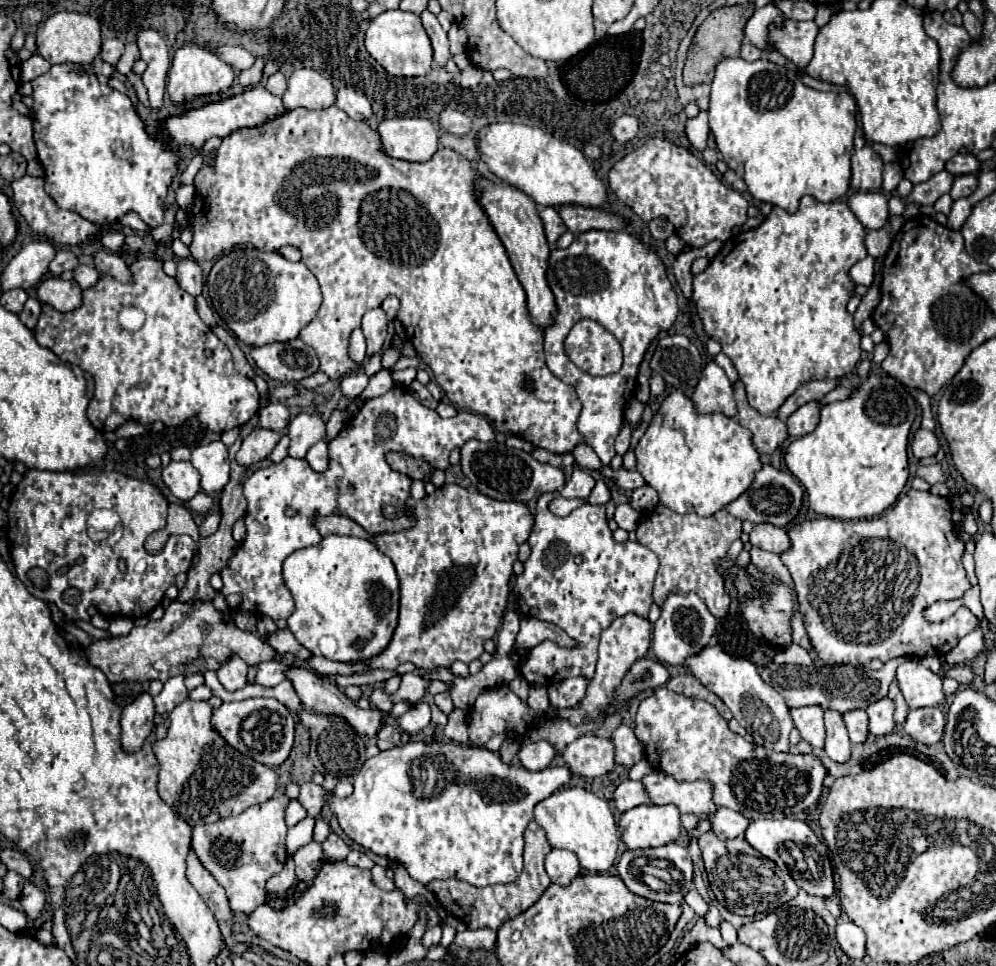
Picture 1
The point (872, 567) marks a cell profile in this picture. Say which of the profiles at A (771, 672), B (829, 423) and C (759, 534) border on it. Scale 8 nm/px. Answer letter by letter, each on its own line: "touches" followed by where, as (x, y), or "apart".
A: touches (847, 664)
B: touches (858, 518)
C: touches (790, 541)

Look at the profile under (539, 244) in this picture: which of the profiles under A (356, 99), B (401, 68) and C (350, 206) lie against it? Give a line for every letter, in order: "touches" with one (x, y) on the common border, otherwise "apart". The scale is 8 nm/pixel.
A: apart
B: apart
C: touches (507, 255)

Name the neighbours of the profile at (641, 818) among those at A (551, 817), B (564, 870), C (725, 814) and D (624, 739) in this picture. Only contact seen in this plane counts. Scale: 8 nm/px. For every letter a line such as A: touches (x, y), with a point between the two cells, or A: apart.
A: touches (619, 833)
B: apart
C: apart
D: apart

